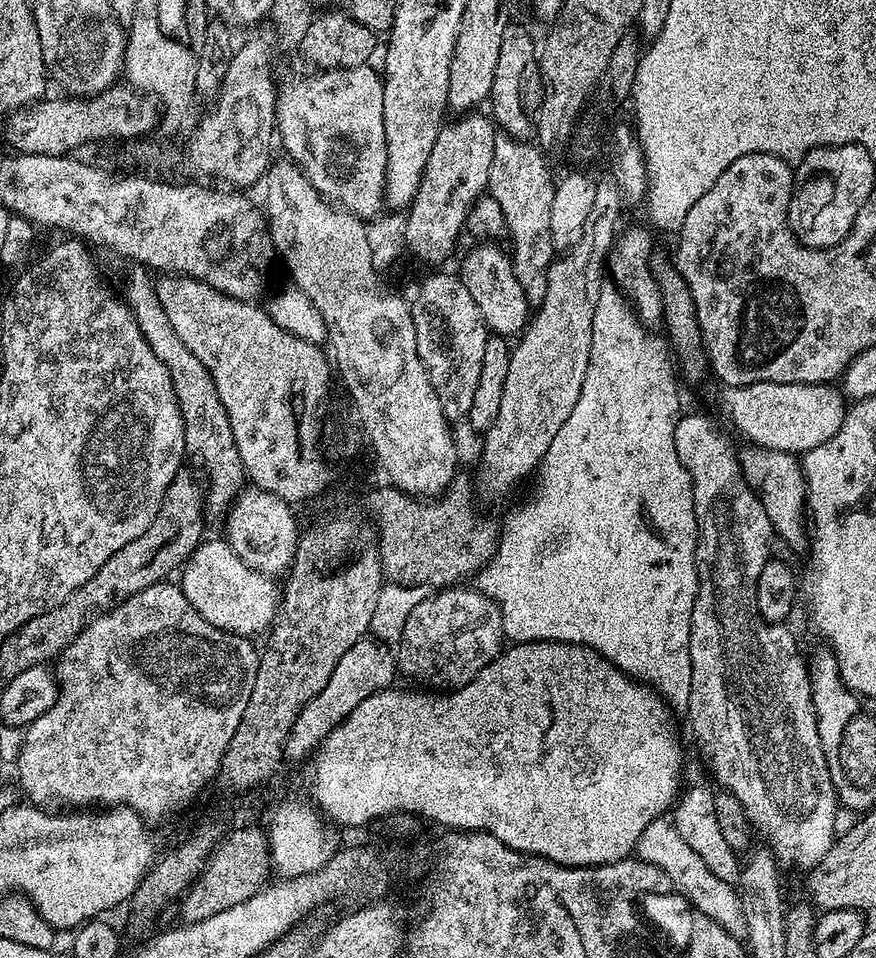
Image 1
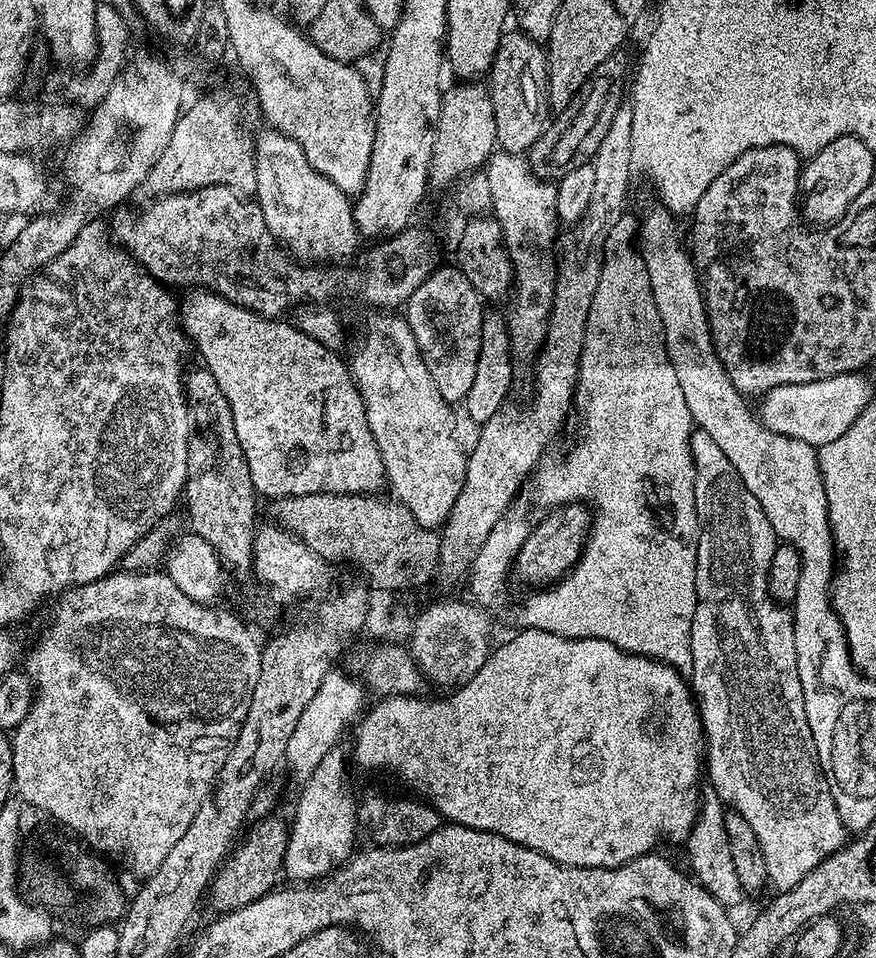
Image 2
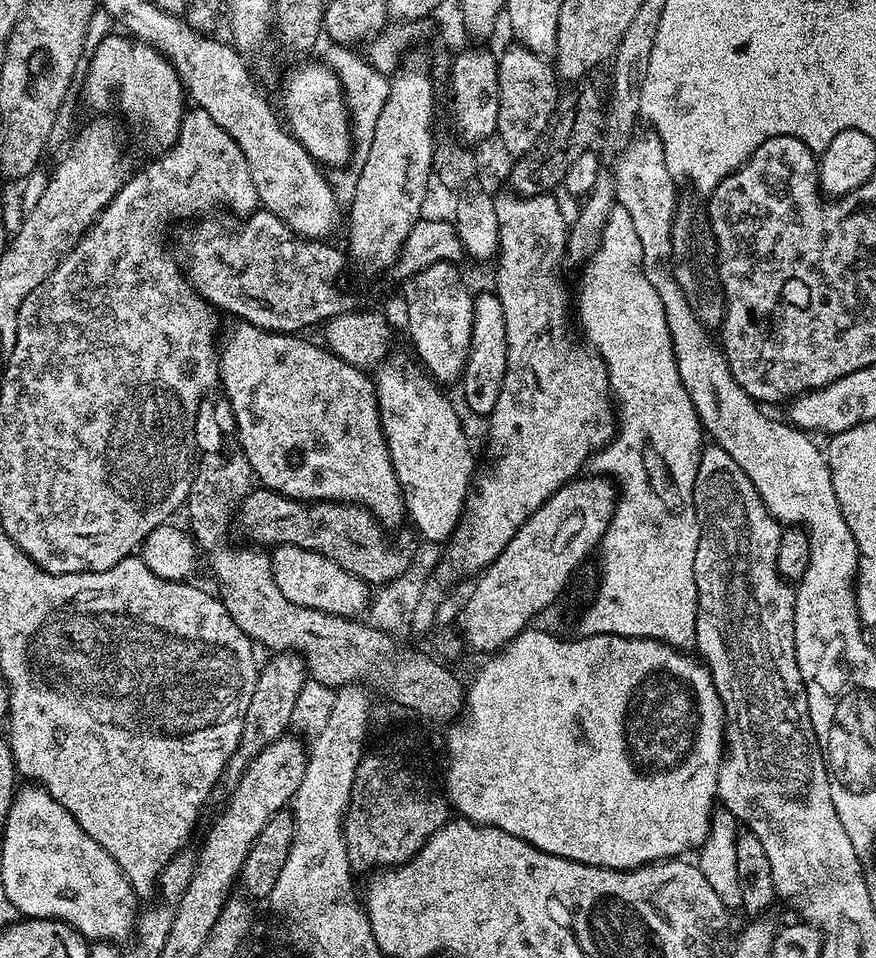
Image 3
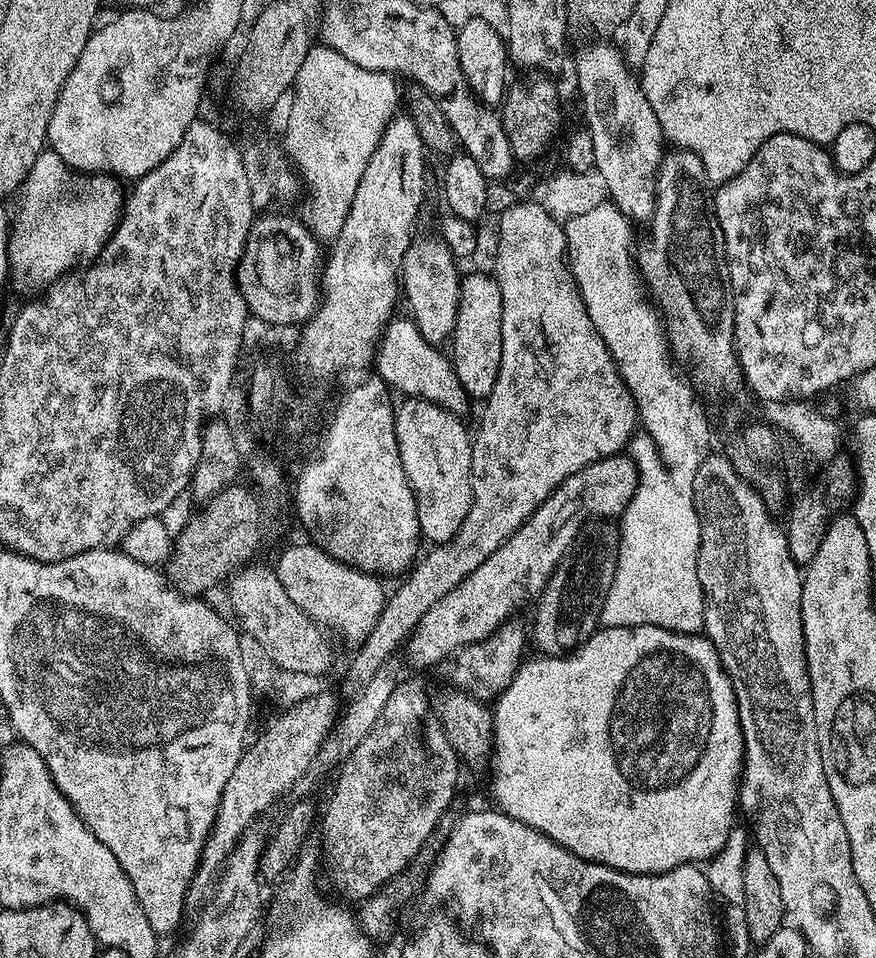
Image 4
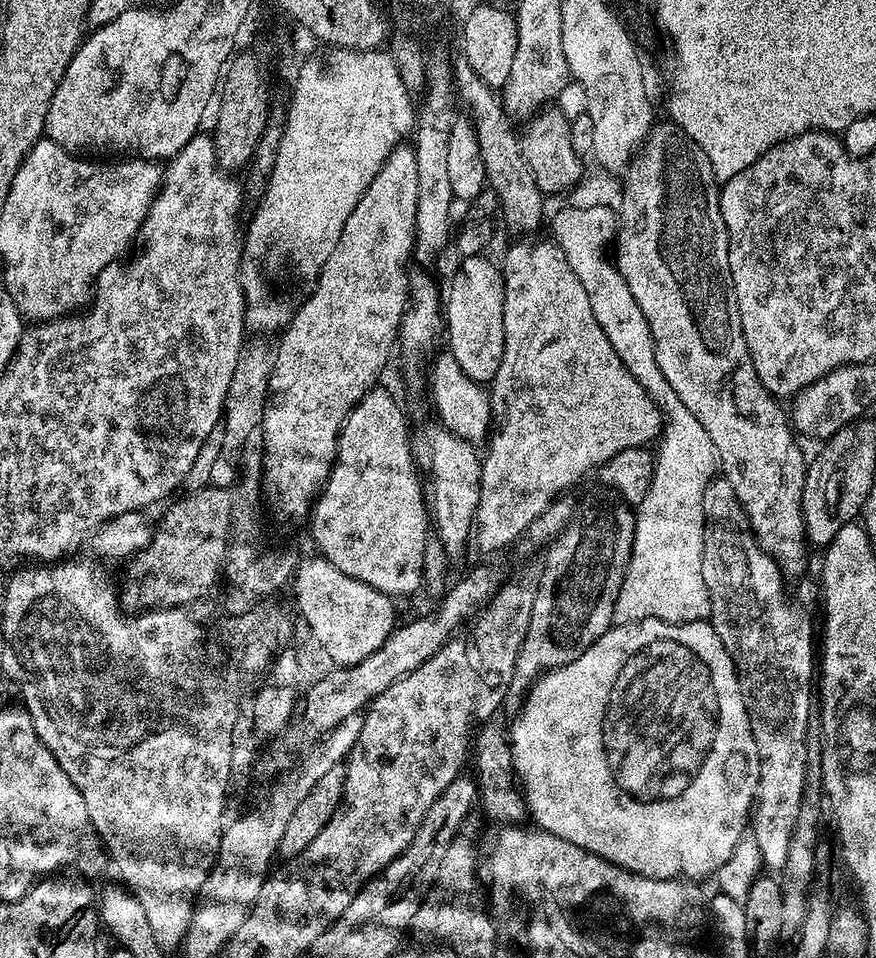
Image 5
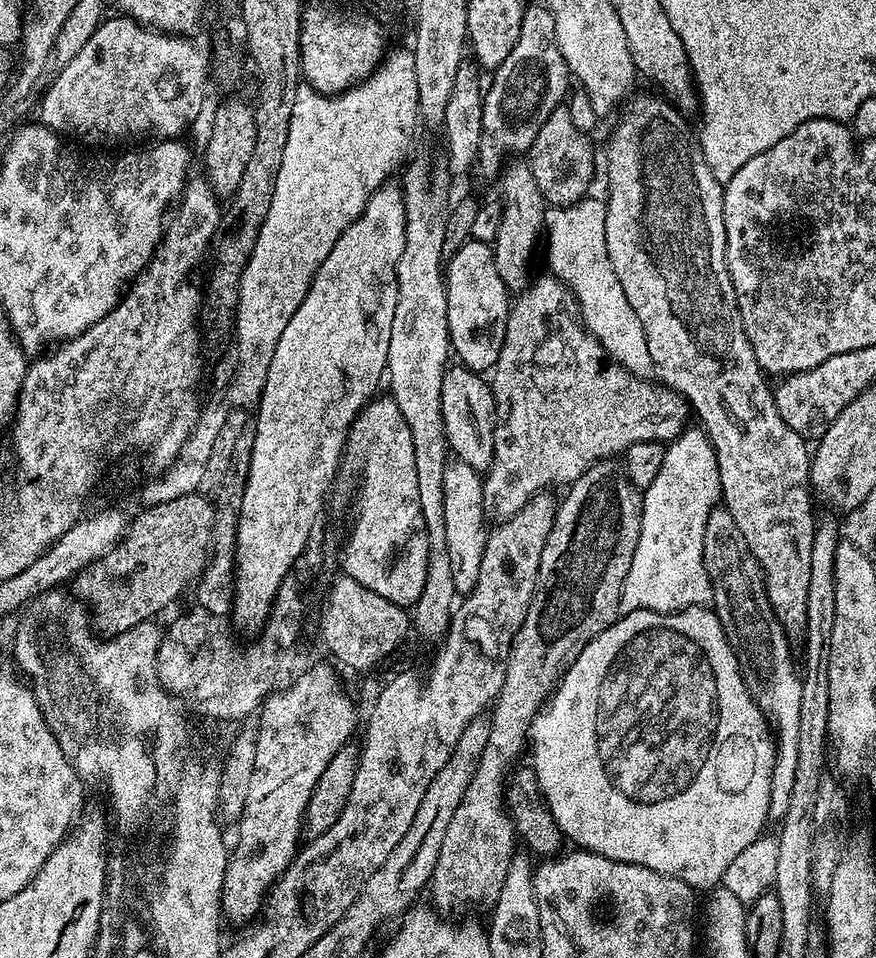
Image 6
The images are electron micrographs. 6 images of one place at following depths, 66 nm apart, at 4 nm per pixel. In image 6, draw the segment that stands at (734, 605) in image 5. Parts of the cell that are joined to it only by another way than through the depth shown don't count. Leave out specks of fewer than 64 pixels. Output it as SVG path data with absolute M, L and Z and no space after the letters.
M717 506L712 509L706 522L704 535L704 565L706 574L712 583L712 604L716 616L722 622L722 630L736 651L736 660L744 674L744 684L752 696L752 701L768 718L769 725L776 741L776 761L774 774L770 782L769 817L783 818L790 802L790 790L794 790L795 770L798 768L798 710L802 706L802 682L798 664L792 661L792 648L788 635L782 630L774 610L770 606L770 598L764 589L764 572L758 566L754 554L750 554L750 546L746 546L746 538L742 538L742 530L730 518L728 509Z

